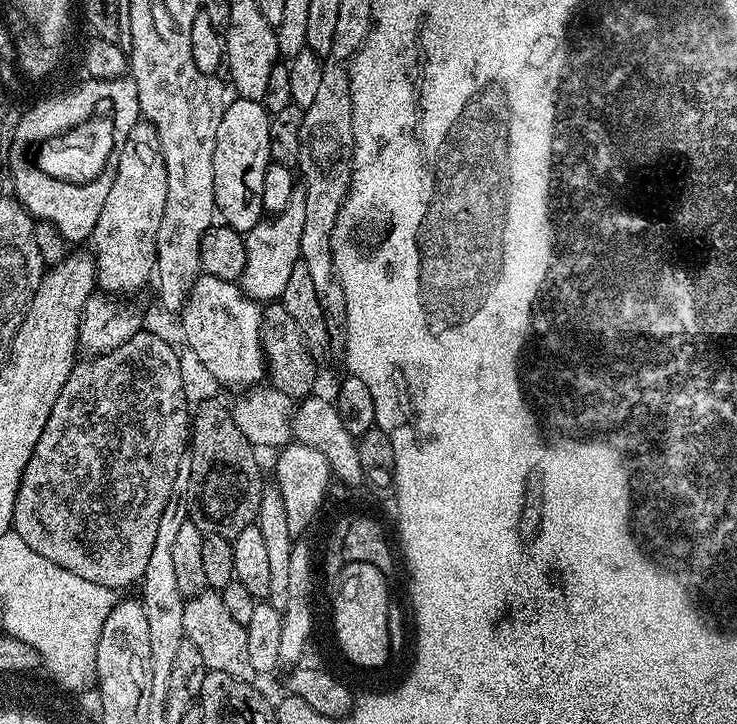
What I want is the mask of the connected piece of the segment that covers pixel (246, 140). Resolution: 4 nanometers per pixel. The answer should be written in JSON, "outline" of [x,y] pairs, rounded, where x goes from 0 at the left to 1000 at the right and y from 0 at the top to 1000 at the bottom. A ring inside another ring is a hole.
{"outline":[[[316,137],[305,148],[301,169],[296,169],[296,191],[290,196],[290,273],[297,302],[319,320],[334,323],[360,297],[355,285],[355,251],[369,221],[366,213],[366,156],[351,138]]]}

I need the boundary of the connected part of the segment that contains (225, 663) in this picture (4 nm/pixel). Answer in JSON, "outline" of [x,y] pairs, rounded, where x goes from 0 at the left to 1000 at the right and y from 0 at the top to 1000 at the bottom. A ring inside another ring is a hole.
{"outline":[[[278,815],[256,822],[250,831],[247,865],[254,888],[269,892],[277,919],[286,927],[312,931],[318,936],[338,942],[349,938],[350,931],[345,920],[339,920],[339,896],[334,894],[334,866],[318,859],[318,852],[307,843],[307,831],[301,831],[297,816]]]}

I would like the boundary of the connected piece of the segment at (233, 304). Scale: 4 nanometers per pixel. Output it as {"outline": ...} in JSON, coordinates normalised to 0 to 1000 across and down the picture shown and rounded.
{"outline":[[[281,378],[266,383],[247,427],[250,464],[277,508],[299,530],[335,539],[361,519],[358,479],[353,465],[355,425],[326,399],[324,391]]]}

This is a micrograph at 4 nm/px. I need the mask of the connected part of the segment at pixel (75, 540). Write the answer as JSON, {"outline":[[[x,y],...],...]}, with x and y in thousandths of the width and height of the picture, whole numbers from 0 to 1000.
{"outline":[[[191,456],[180,461],[166,478],[148,486],[138,486],[119,494],[115,503],[104,501],[99,507],[95,522],[84,533],[79,544],[79,555],[73,555],[73,566],[68,566],[68,577],[62,577],[62,594],[57,594],[57,605],[52,605],[52,616],[46,616],[46,627],[30,655],[30,666],[24,671],[24,682],[19,693],[16,729],[41,754],[41,760],[52,760],[57,771],[106,793],[106,798],[117,798],[117,804],[133,804],[153,815],[174,812],[178,807],[189,808],[198,793],[199,776],[208,764],[210,743],[214,739],[216,717],[220,704],[225,704],[225,693],[233,686],[239,670],[242,644],[251,640],[252,626],[258,619],[258,558],[250,543],[250,514],[244,510],[244,497],[239,486],[217,464]]]}

